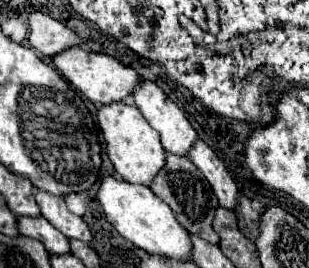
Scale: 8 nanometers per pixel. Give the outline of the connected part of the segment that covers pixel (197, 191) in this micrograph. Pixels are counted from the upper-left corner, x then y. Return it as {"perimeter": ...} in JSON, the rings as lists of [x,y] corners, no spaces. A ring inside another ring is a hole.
{"perimeter":[[[167,153],[165,165],[161,167],[161,173],[157,173],[157,179],[153,179],[151,191],[171,207],[171,211],[175,213],[175,219],[189,233],[195,233],[209,243],[219,243],[219,237],[211,227],[213,213],[215,213],[215,207],[217,207],[217,197],[215,197],[211,185],[201,175],[201,171],[187,157],[177,157],[173,153]]]}

